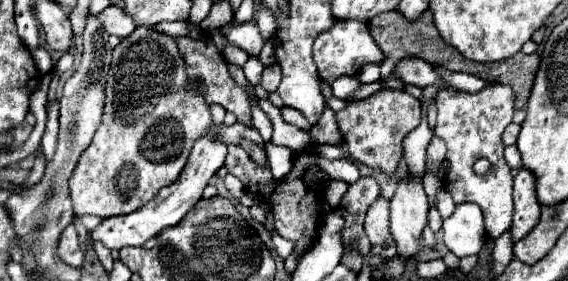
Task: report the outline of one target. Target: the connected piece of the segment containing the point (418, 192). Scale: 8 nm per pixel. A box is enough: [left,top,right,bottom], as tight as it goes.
[390,174,428,256]

